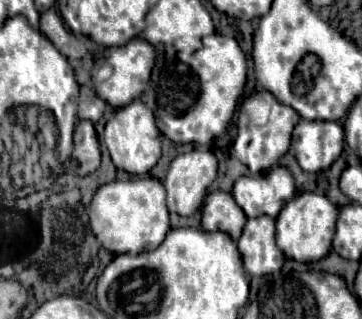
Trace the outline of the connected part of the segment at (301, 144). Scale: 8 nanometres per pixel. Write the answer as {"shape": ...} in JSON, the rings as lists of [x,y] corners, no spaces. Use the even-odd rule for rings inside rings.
{"shape":[[[301,120],[293,130],[289,152],[305,172],[321,172],[339,158],[343,144],[343,126],[339,122]]]}

